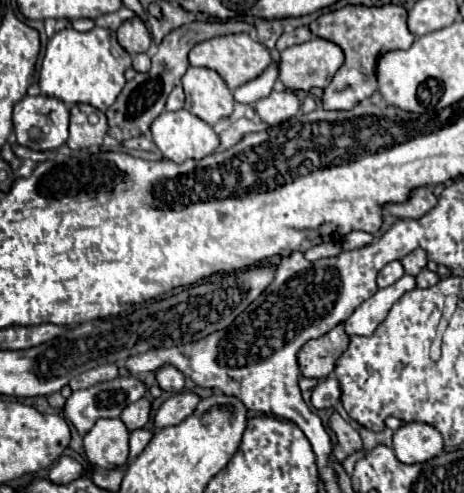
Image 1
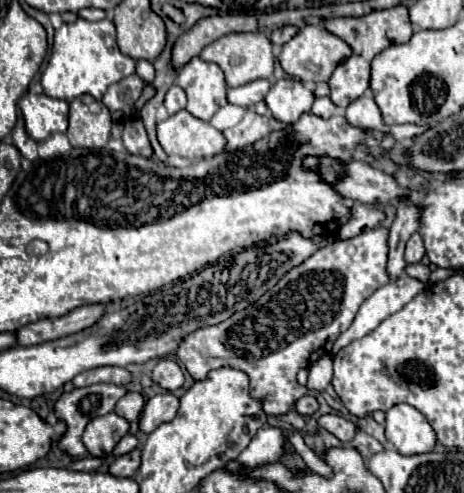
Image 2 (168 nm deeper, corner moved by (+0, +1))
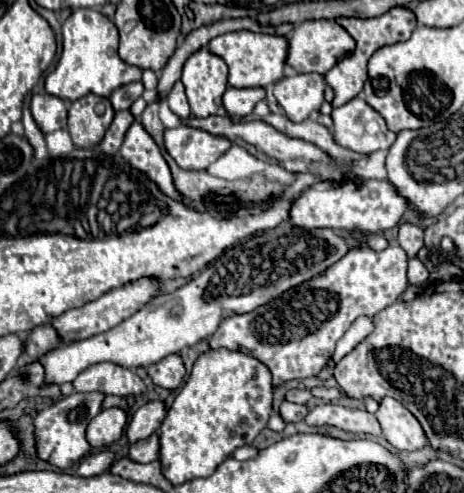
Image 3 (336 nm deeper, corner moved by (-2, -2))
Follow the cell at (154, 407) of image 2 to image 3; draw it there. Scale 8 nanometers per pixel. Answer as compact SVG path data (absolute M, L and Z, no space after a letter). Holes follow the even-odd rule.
M149 401L143 407L139 407L127 425L129 443L137 443L153 435L161 427L165 415L167 415L167 409L163 401Z

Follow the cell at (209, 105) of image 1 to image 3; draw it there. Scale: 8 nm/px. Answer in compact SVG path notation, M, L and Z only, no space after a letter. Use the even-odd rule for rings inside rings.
M203 47L203 49L195 51L187 59L187 63L183 65L181 81L185 85L185 93L187 93L187 99L189 99L189 105L191 105L191 113L195 117L211 117L223 105L221 97L223 97L223 93L227 91L228 87L228 67L223 59L219 59L217 55L211 55L207 51L207 47Z

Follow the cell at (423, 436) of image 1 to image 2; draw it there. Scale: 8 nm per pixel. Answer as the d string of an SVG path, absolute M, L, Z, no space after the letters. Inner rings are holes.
M395 404L385 412L385 436L401 454L425 454L437 444L427 418L409 404Z

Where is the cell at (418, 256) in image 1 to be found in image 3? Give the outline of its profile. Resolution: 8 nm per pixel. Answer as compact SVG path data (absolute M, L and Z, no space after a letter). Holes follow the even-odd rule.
M401 225L399 227L399 237L397 237L399 245L405 249L407 257L413 259L417 257L419 249L423 247L423 229L417 227L417 225Z

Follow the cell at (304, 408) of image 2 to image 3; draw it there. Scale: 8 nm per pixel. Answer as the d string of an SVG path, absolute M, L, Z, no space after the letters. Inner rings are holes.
M291 401L281 403L281 417L285 419L285 423L303 421L307 417L307 413L309 413L307 405L297 405L297 403L291 403Z

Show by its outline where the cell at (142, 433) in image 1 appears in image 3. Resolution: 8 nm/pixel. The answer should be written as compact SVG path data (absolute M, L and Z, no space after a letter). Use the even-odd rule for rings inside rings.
M101 451L101 453L93 453L89 457L85 457L79 467L77 467L77 475L79 477L95 477L101 475L103 471L107 471L115 461L115 451Z

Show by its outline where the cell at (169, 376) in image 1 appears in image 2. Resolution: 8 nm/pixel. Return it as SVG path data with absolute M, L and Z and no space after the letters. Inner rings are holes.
M159 360L151 372L155 384L165 390L177 390L183 386L183 372L175 360Z

